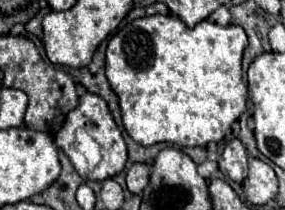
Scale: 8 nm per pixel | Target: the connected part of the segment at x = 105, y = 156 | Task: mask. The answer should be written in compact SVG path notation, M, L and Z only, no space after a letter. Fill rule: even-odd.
M94 93L82 95L80 105L78 105L74 111L68 113L66 123L64 123L64 127L58 131L58 135L56 135L54 141L56 141L56 145L68 155L68 159L72 161L74 169L78 171L78 175L80 175L82 179L104 181L104 179L108 179L108 177L118 175L118 173L124 169L124 165L126 165L126 143L124 143L124 139L122 139L122 133L120 133L120 129L116 127L114 119L112 119L112 115L110 115L110 111L108 111L106 101L100 99L100 97L94 95ZM78 129L84 129L84 131L100 145L100 149L102 149L102 161L100 161L94 169L88 169L86 157L76 149L76 131L78 131Z

